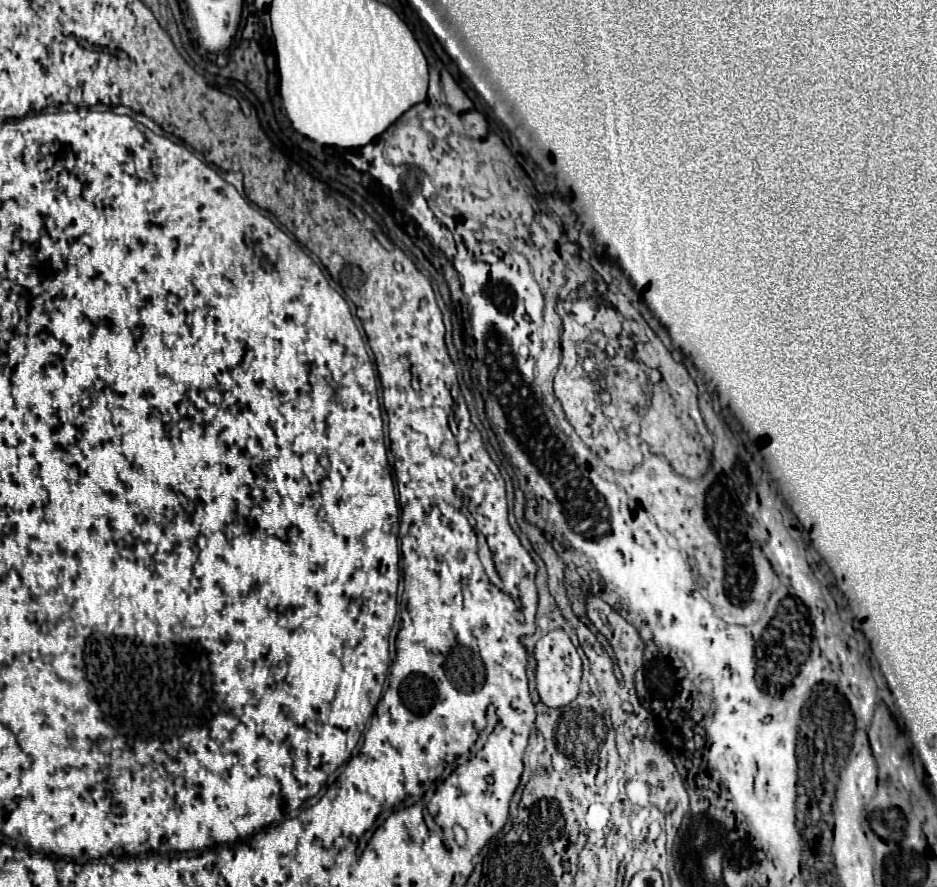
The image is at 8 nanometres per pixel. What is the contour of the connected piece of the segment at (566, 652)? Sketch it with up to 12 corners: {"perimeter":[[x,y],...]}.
{"perimeter":[[563,629],[535,645],[537,691],[547,707],[579,693],[581,657]]}

